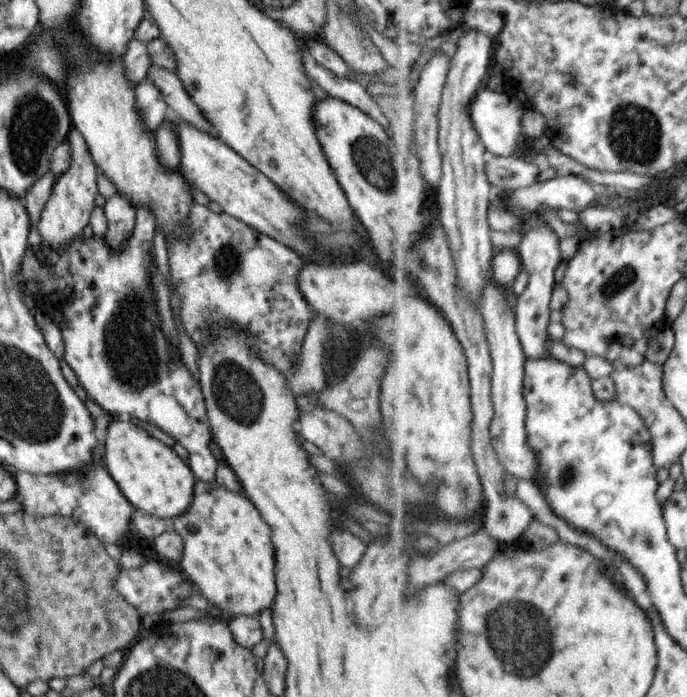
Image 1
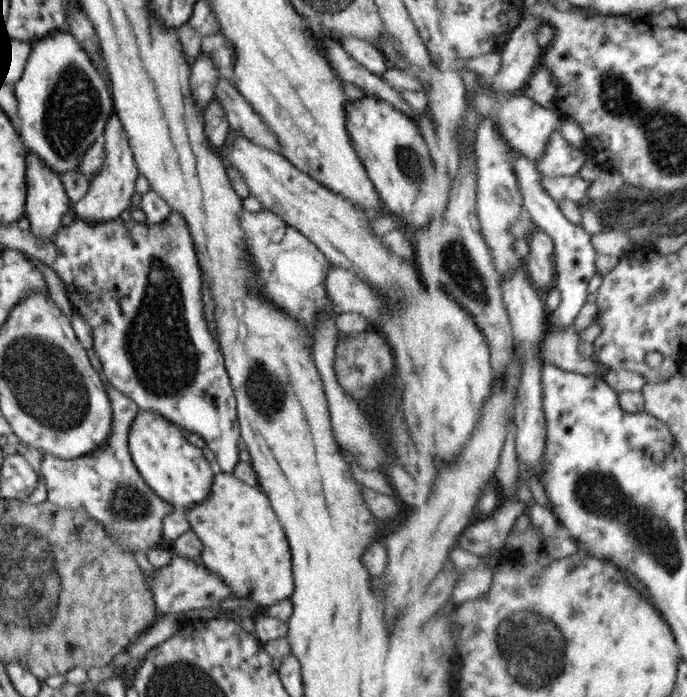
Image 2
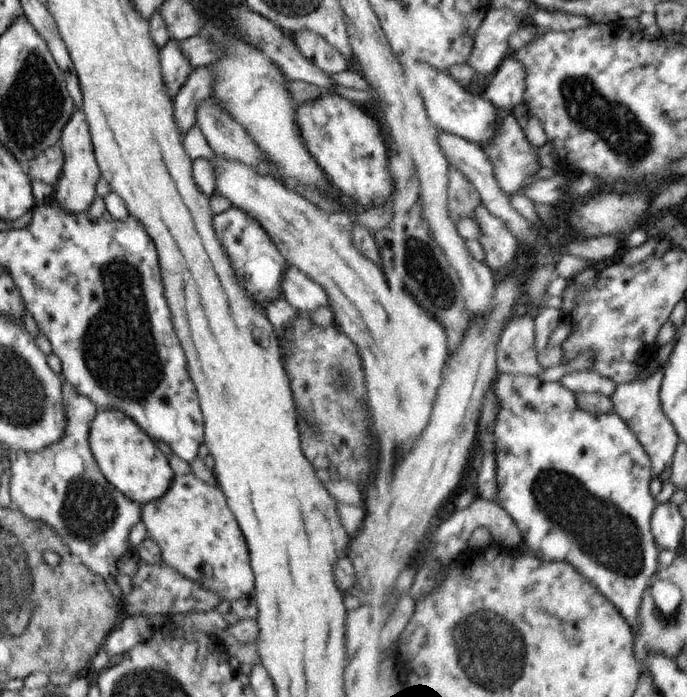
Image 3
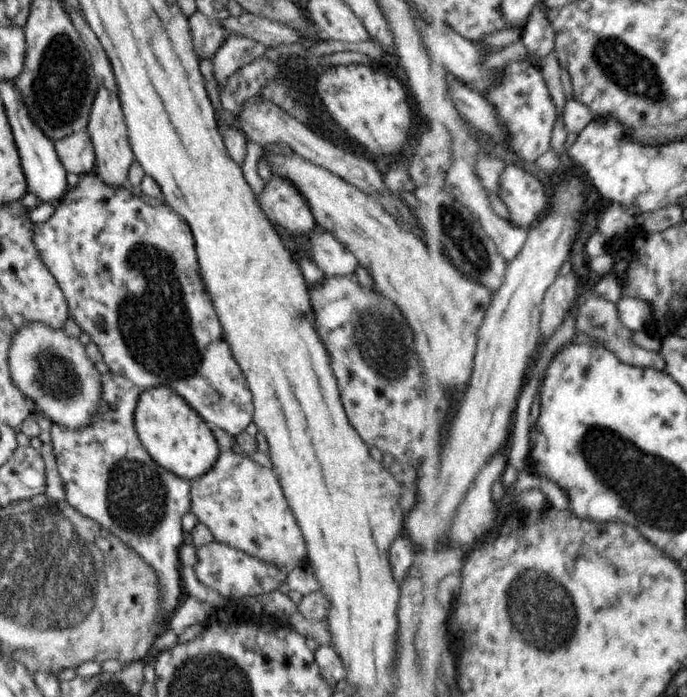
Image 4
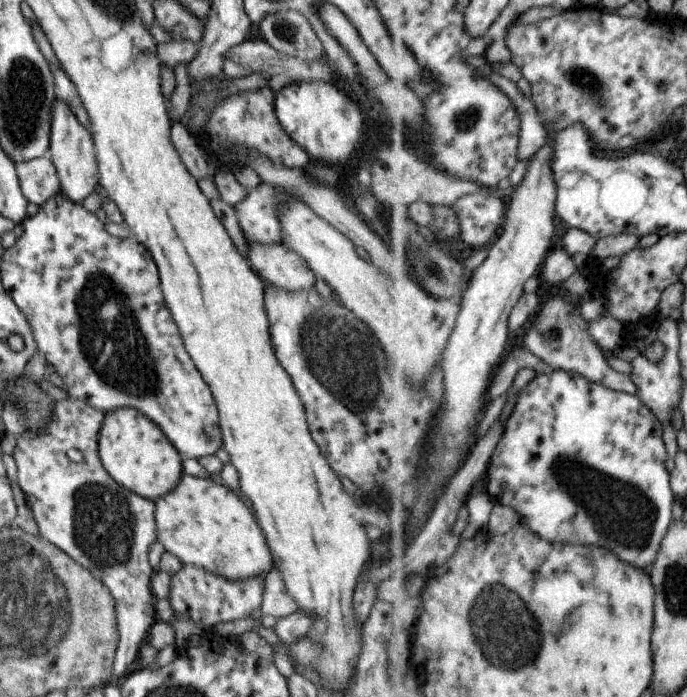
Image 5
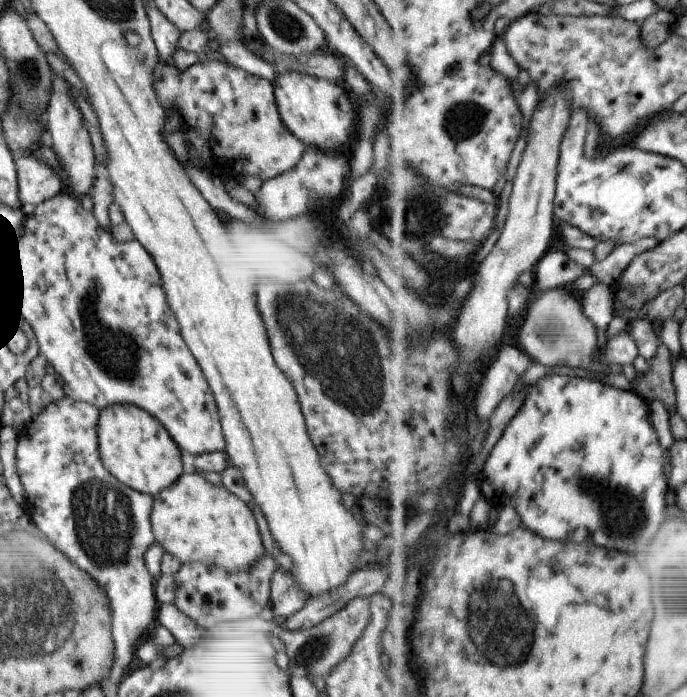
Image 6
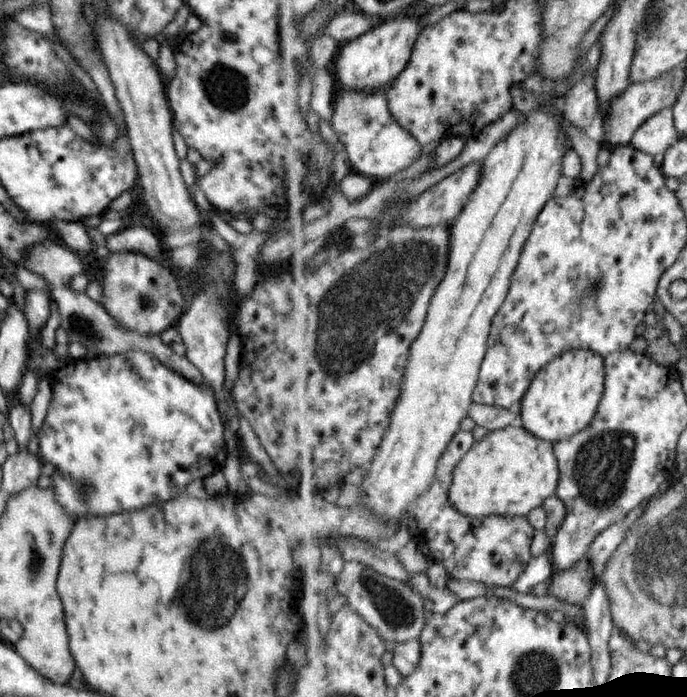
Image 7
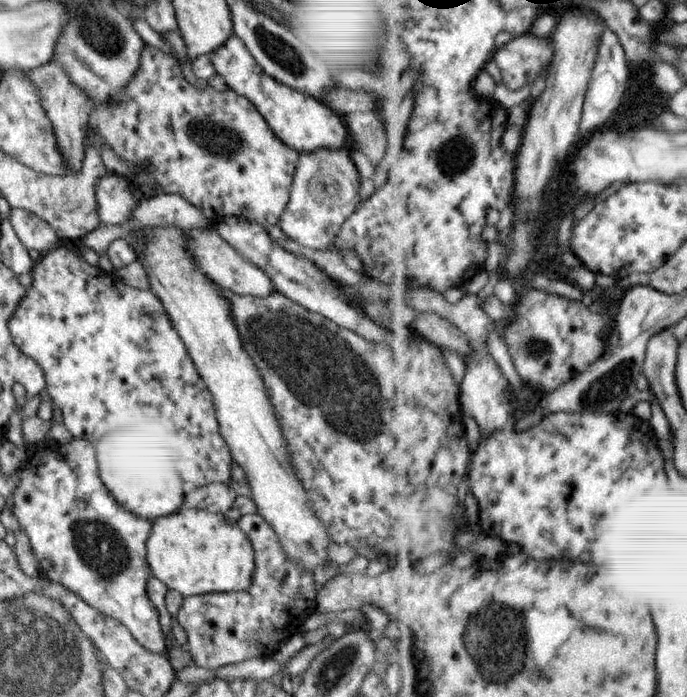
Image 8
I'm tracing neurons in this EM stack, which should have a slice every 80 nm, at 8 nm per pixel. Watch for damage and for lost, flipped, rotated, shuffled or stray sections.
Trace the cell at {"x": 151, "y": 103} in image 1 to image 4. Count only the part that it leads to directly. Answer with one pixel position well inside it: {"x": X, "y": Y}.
{"x": 207, "y": 34}

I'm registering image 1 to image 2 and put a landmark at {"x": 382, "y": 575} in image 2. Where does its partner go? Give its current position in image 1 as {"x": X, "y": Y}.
{"x": 363, "y": 569}

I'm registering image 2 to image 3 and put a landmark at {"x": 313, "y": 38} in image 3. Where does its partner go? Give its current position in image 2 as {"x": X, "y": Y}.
{"x": 349, "y": 35}

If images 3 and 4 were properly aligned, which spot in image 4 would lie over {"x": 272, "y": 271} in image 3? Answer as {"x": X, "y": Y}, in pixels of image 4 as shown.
{"x": 308, "y": 246}

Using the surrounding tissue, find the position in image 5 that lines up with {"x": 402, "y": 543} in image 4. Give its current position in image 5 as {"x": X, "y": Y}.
{"x": 369, "y": 566}

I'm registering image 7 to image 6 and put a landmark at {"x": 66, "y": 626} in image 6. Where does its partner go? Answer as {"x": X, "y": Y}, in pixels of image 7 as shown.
{"x": 642, "y": 575}

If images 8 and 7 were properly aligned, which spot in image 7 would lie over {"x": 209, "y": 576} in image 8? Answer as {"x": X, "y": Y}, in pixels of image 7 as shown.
{"x": 502, "y": 495}

